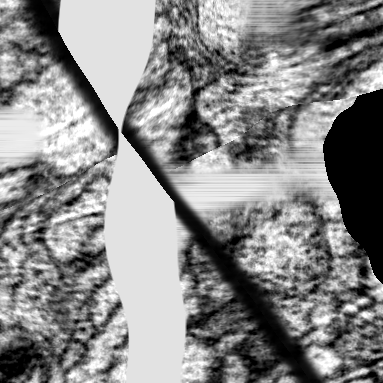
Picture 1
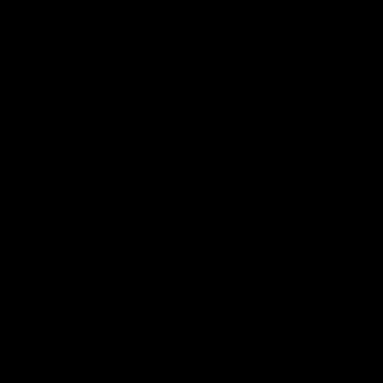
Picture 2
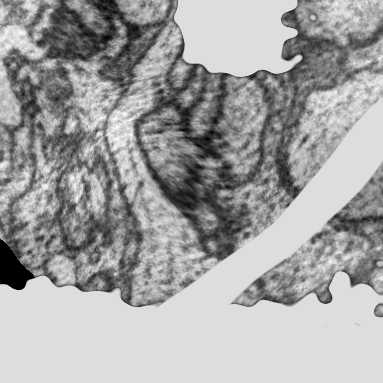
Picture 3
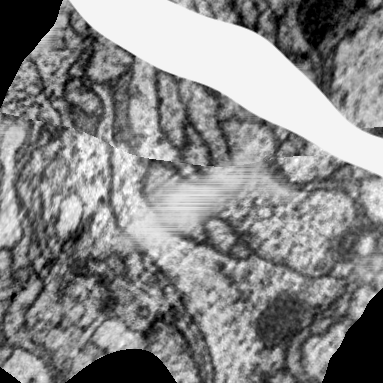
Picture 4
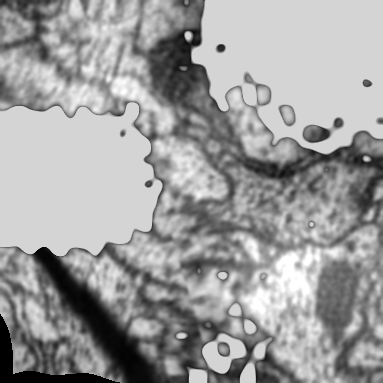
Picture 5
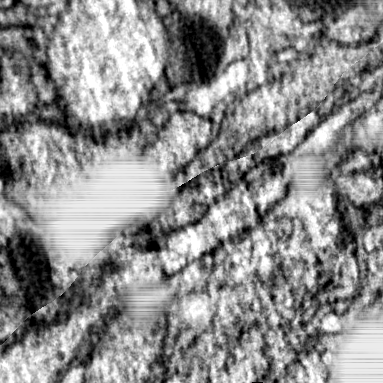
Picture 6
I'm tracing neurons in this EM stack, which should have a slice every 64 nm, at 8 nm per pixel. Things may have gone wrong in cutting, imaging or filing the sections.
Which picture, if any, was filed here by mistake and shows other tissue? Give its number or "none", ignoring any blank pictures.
none

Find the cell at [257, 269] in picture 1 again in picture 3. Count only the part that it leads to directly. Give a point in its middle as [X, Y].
[83, 201]

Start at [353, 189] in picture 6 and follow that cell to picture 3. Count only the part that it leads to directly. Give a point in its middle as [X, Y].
[82, 5]

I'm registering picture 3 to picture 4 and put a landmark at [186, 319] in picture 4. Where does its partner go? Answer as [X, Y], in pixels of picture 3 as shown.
[124, 278]

